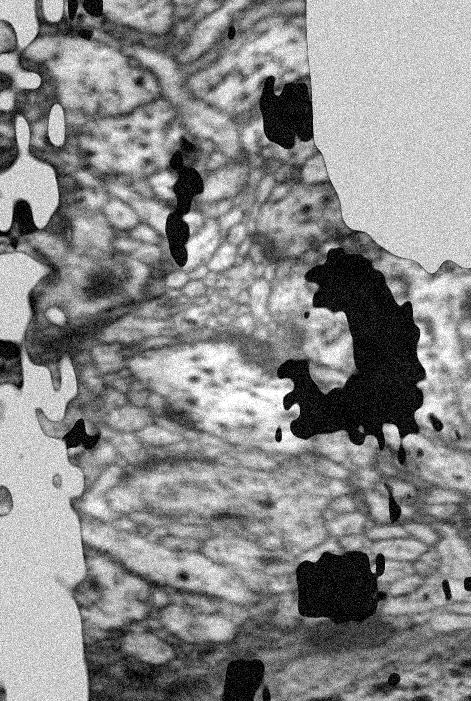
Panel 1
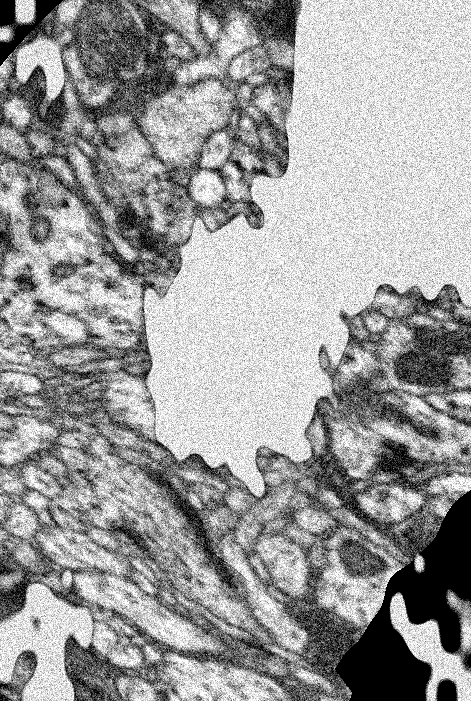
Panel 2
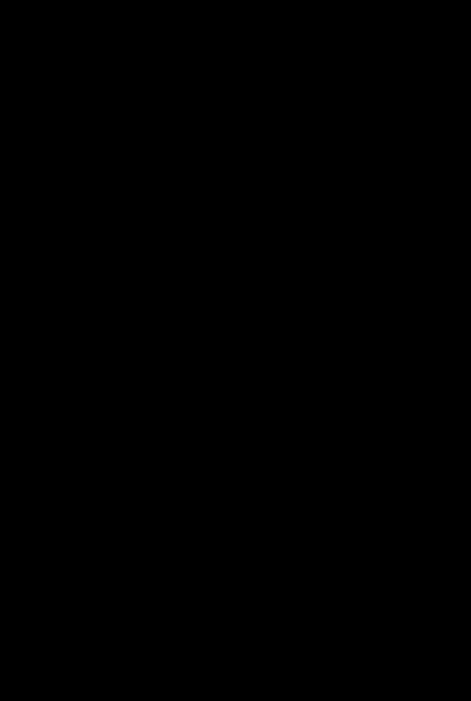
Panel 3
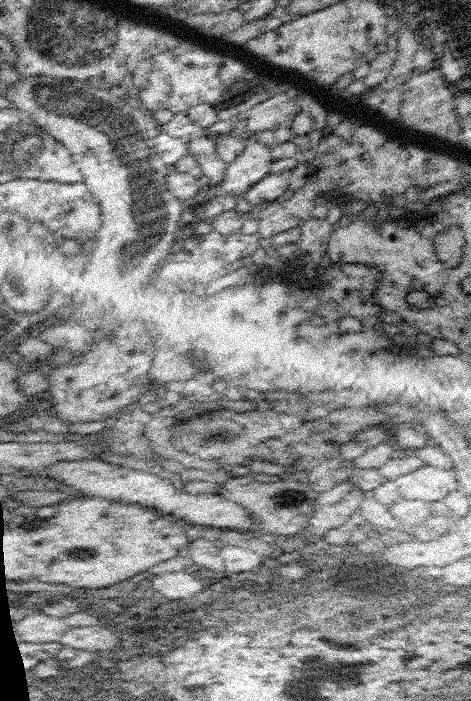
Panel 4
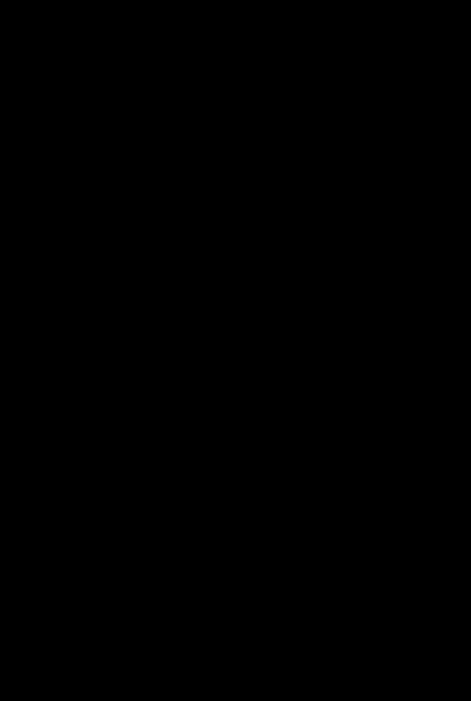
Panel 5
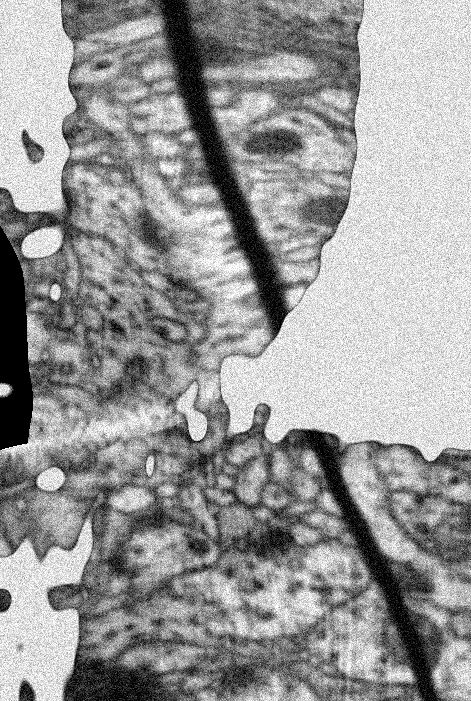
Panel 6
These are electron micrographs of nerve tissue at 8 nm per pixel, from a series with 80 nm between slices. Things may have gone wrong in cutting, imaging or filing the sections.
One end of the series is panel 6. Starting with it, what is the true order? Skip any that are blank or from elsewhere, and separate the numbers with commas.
6, 4, 1, 2

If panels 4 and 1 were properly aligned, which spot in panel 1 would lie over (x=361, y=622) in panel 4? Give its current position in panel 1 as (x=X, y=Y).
(x=335, y=678)

